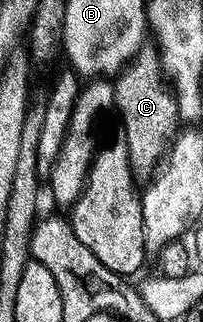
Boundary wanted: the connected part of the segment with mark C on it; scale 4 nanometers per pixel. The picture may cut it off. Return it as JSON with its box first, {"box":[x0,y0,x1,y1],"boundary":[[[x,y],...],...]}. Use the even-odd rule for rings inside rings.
{"box":[113,44,180,180],"boundary":[[[150,44],[140,47],[134,59],[122,67],[113,83],[114,110],[122,117],[120,130],[126,135],[132,172],[135,179],[149,180],[158,173],[171,142],[180,130],[178,101],[174,99],[173,89],[162,73],[162,61],[157,49]]]}

